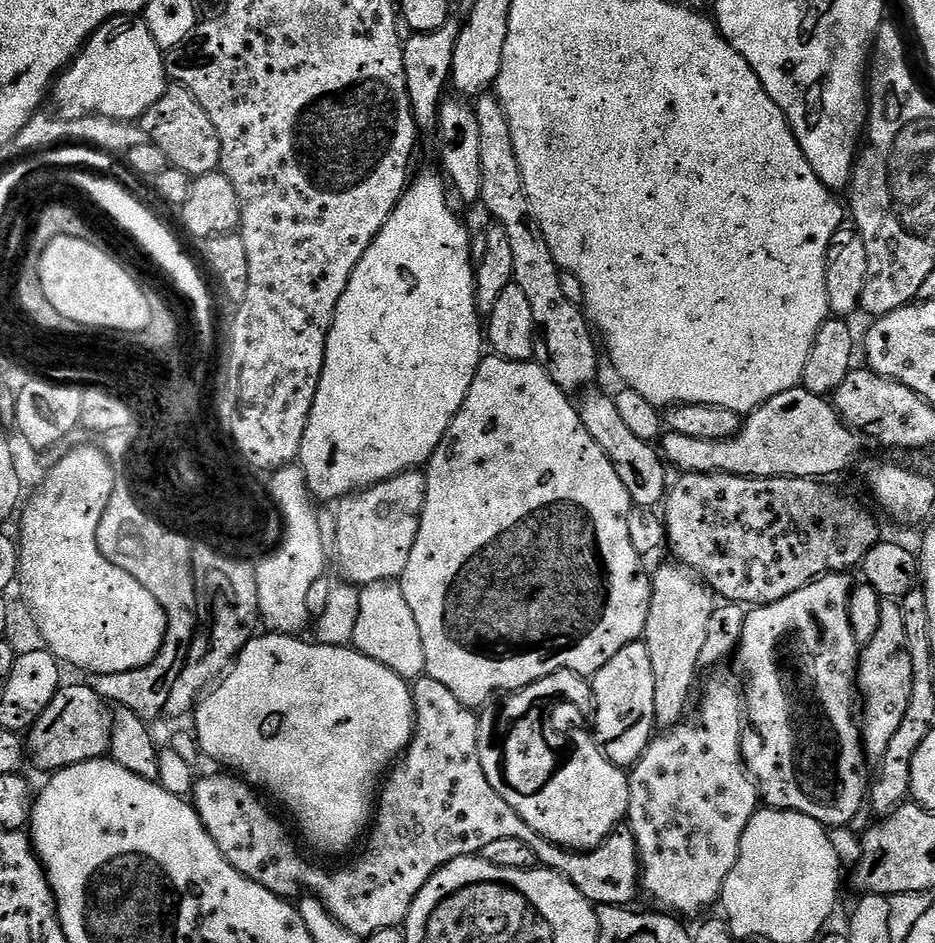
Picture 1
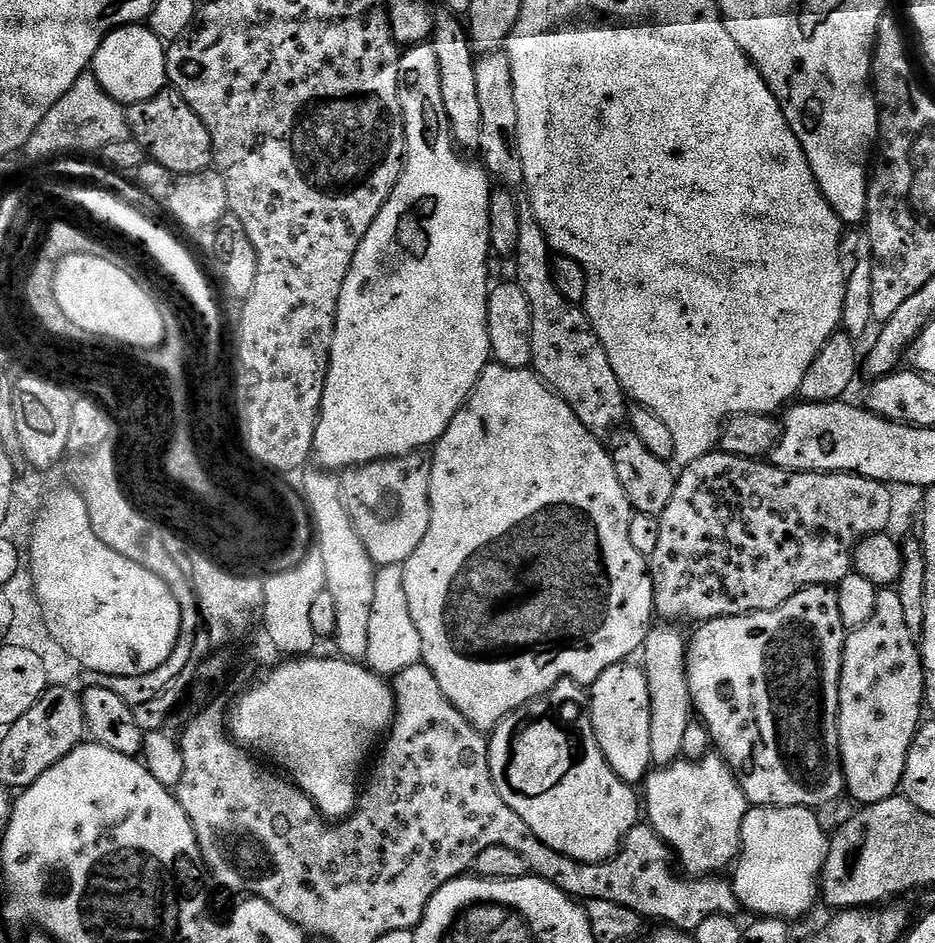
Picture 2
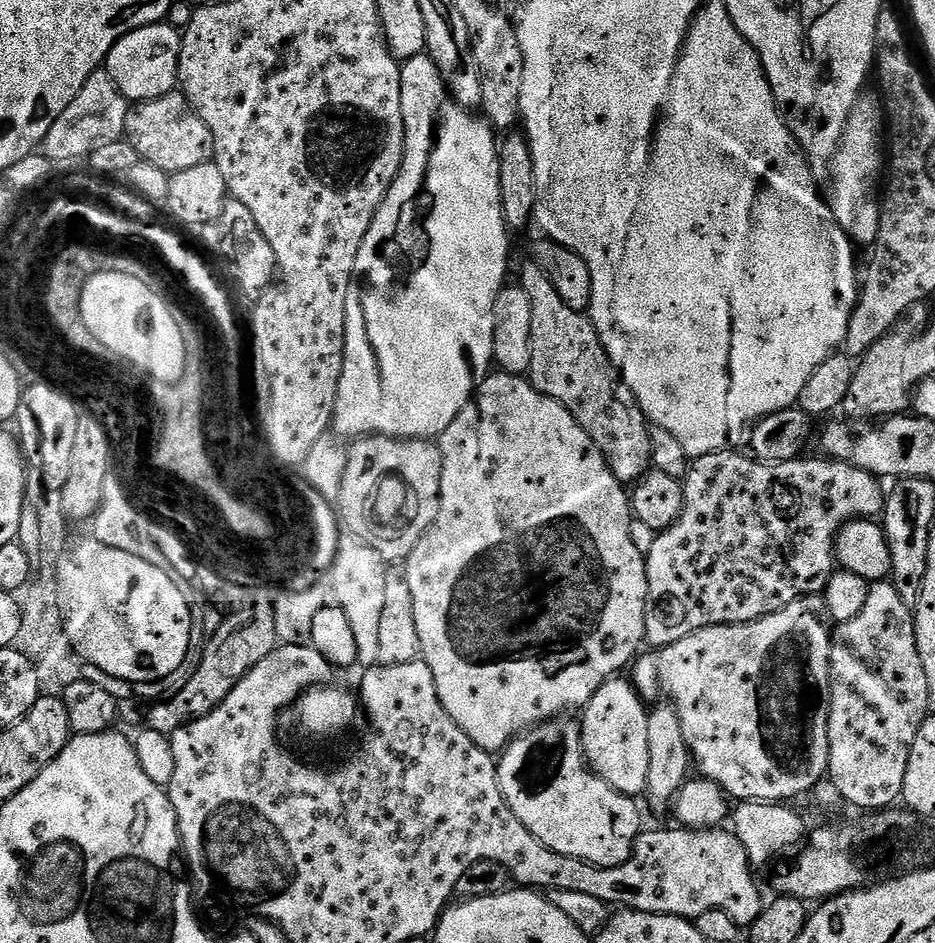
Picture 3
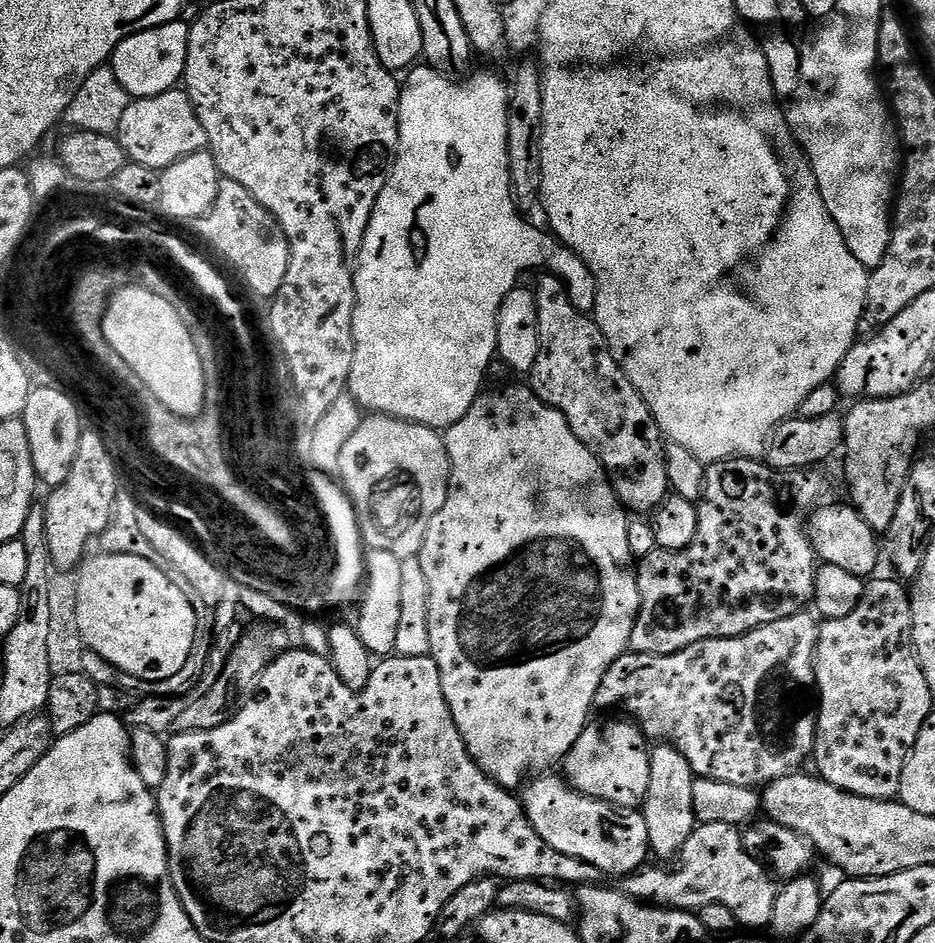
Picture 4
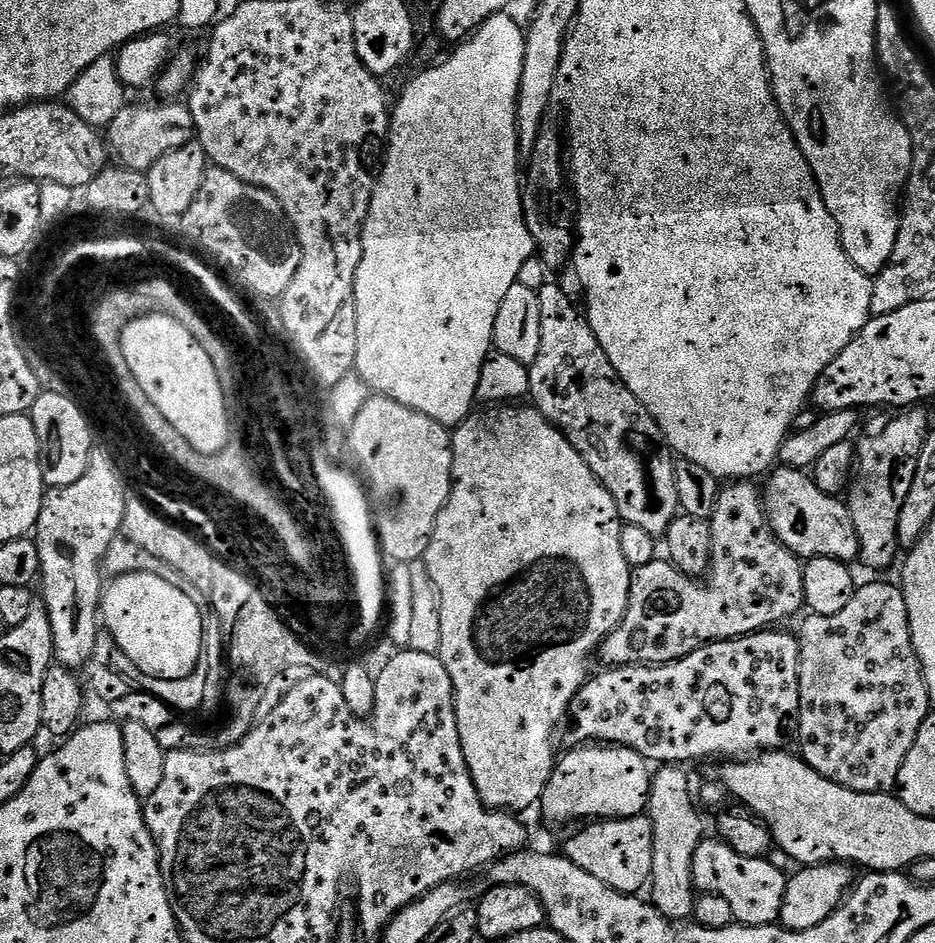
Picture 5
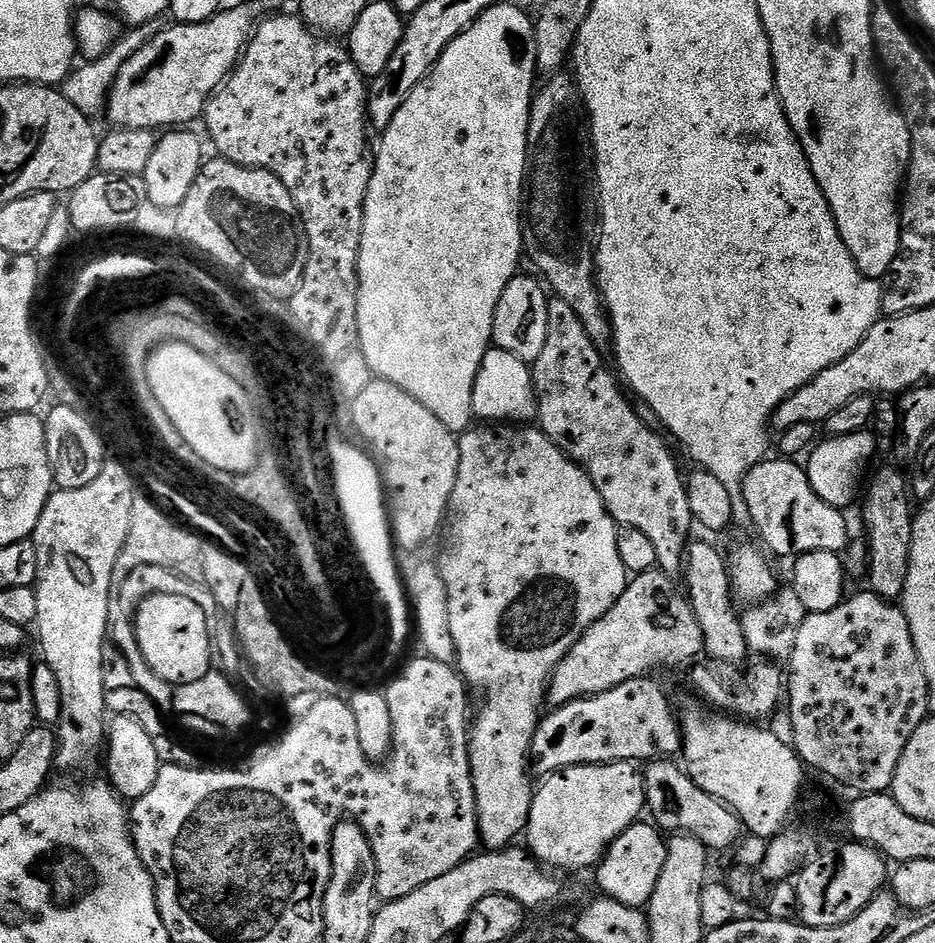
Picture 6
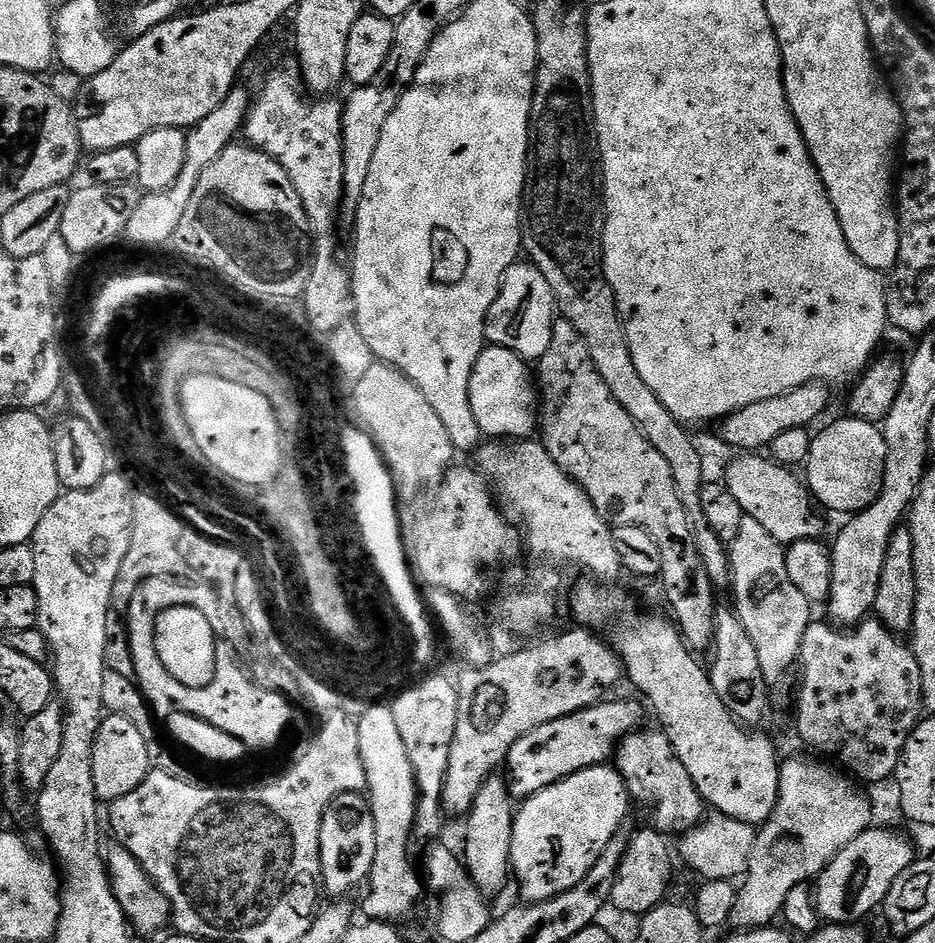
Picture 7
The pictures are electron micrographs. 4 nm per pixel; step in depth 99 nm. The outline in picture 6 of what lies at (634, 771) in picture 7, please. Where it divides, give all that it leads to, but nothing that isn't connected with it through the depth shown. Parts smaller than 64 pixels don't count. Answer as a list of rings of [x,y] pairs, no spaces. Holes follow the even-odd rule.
[[[668,758],[651,761],[643,769],[644,802],[657,828],[668,834],[683,834],[698,838],[713,853],[735,849],[742,839],[742,825],[738,814],[718,798],[706,794],[689,778],[679,763]]]

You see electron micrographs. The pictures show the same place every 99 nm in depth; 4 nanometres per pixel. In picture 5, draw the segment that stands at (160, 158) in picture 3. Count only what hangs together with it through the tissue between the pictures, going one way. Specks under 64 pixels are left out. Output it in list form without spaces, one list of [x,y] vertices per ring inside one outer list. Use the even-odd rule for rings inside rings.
[[[125,103],[124,108],[118,110],[114,122],[108,124],[106,143],[111,159],[119,167],[147,174],[154,162],[158,162],[158,158],[163,158],[165,154],[170,154],[170,150],[178,150],[196,140],[194,114],[190,114],[187,103],[164,103],[168,104]]]

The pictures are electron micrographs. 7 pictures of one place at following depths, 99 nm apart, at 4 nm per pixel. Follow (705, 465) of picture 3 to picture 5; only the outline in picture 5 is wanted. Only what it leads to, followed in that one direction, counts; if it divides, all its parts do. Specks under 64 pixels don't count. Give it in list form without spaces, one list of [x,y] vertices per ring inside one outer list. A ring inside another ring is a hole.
[[[737,480],[725,483],[721,487],[716,508],[710,517],[712,525],[712,567],[708,569],[706,579],[687,576],[686,573],[680,572],[664,558],[654,559],[646,566],[633,571],[630,598],[622,622],[600,643],[598,660],[601,660],[601,665],[625,668],[627,664],[669,664],[675,660],[686,658],[686,654],[698,650],[704,644],[712,643],[713,640],[736,640],[740,636],[751,636],[753,632],[771,629],[773,626],[779,625],[776,624],[779,620],[784,620],[787,616],[792,616],[796,611],[801,611],[804,608],[804,564],[801,557],[794,555],[772,532],[771,526],[768,525],[768,514],[764,510],[764,498],[761,489],[759,487],[756,489],[754,485],[755,483],[747,480]]]

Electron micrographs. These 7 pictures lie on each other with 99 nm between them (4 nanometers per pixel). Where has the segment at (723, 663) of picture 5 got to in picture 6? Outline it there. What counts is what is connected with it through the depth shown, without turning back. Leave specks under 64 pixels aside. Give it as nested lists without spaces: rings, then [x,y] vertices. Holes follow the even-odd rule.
[[[757,659],[757,664],[747,665],[745,676],[731,676],[729,669],[724,666],[713,666],[711,663],[697,663],[692,672],[692,684],[696,692],[705,700],[705,705],[728,714],[735,714],[748,722],[760,722],[760,719],[771,717],[781,707],[786,696],[786,676],[783,671],[775,668],[775,663],[767,659]],[[700,664],[700,665],[699,665]],[[752,664],[752,665],[751,665]],[[712,667],[712,668],[711,668]],[[728,671],[728,672],[727,672]],[[651,675],[639,676],[614,690],[606,690],[597,696],[584,696],[580,700],[571,700],[560,708],[552,708],[541,719],[532,739],[530,768],[537,777],[547,778],[554,772],[561,772],[570,766],[579,764],[622,764],[625,762],[651,762],[661,758],[672,758],[682,748],[682,724],[678,712],[672,709],[672,700],[668,692],[652,680]],[[708,703],[708,704],[707,704]]]

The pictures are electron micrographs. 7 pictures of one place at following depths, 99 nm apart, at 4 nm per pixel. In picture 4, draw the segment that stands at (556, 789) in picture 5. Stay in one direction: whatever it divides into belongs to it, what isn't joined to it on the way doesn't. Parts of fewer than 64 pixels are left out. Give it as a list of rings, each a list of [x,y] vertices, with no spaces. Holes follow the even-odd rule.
[[[624,720],[589,723],[564,757],[562,768],[567,783],[583,796],[593,796],[621,810],[636,810],[643,805],[650,786],[650,741],[635,723]]]

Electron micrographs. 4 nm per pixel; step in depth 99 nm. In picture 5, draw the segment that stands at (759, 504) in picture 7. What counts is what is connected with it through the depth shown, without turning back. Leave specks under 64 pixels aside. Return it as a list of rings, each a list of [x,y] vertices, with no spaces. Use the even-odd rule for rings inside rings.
[[[777,467],[767,480],[768,489],[765,487],[762,495],[768,525],[794,555],[805,561],[812,560],[815,556],[825,556],[852,562],[859,557],[858,534],[854,534],[854,522],[843,499],[825,494],[815,479],[799,468]]]

